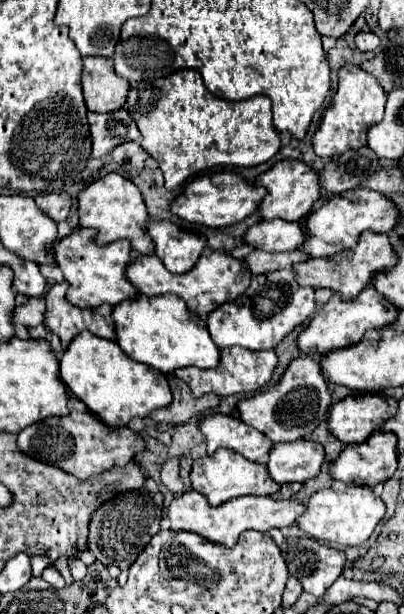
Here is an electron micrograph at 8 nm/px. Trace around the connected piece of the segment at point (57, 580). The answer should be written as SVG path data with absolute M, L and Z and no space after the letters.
M45 568L43 580L49 582L53 588L63 588L63 586L65 586L65 580L63 580L63 576L59 574L57 568Z

